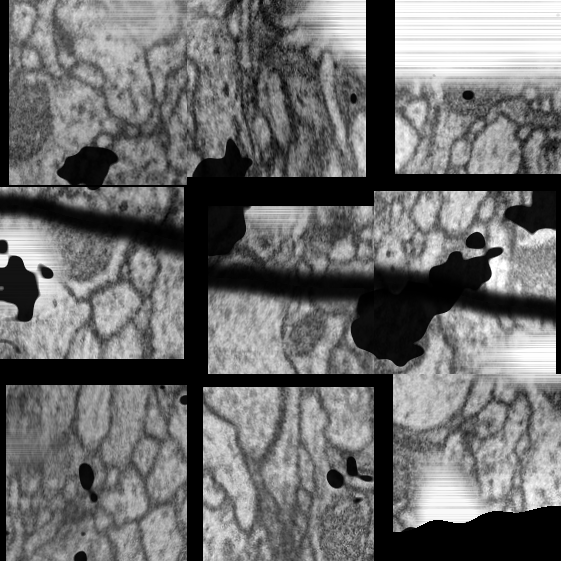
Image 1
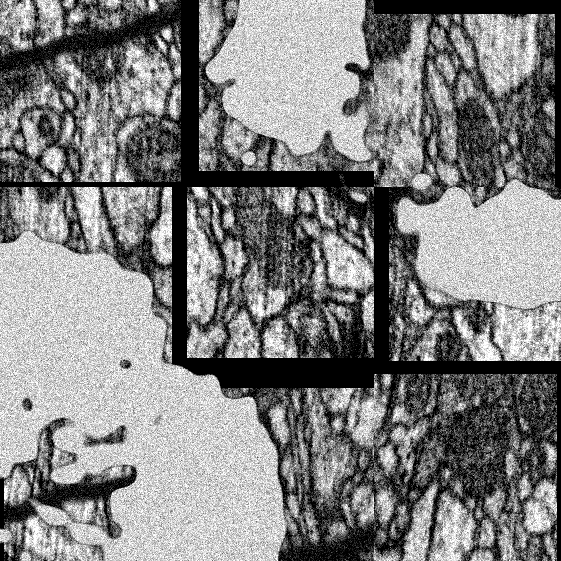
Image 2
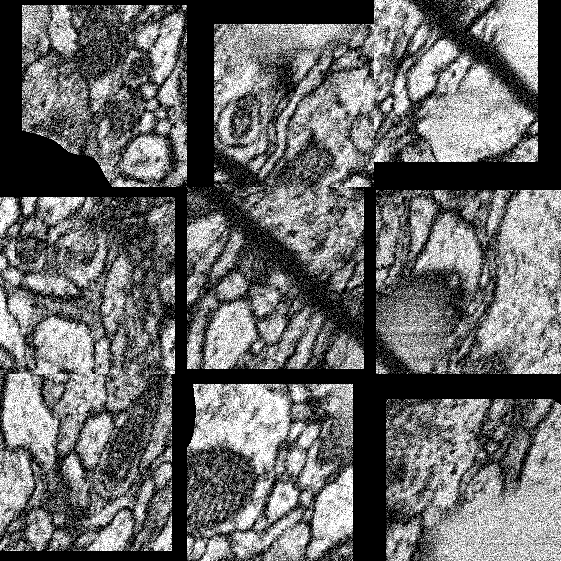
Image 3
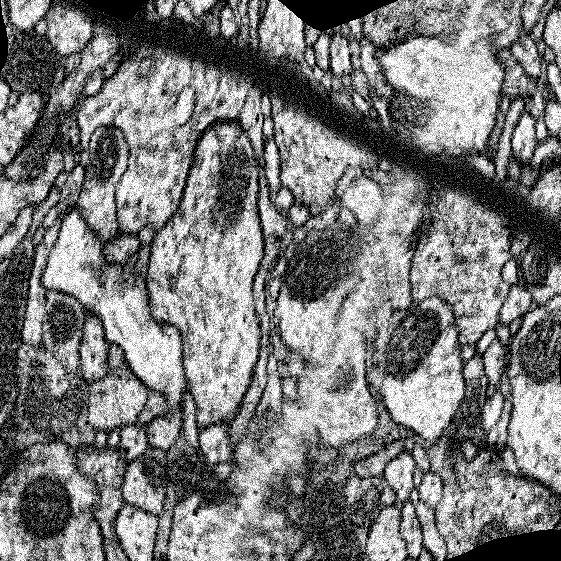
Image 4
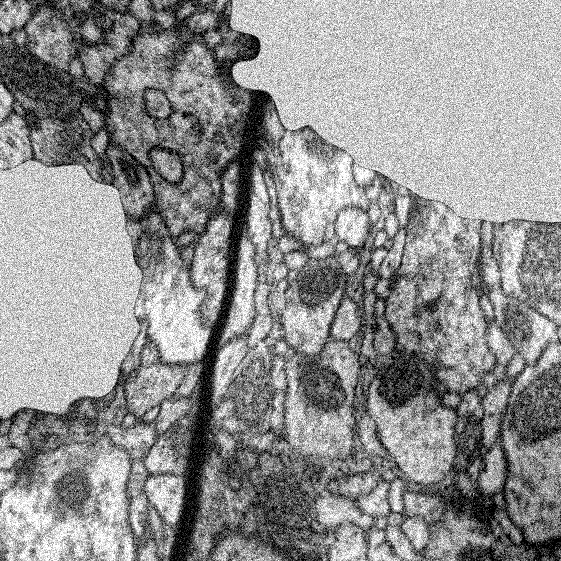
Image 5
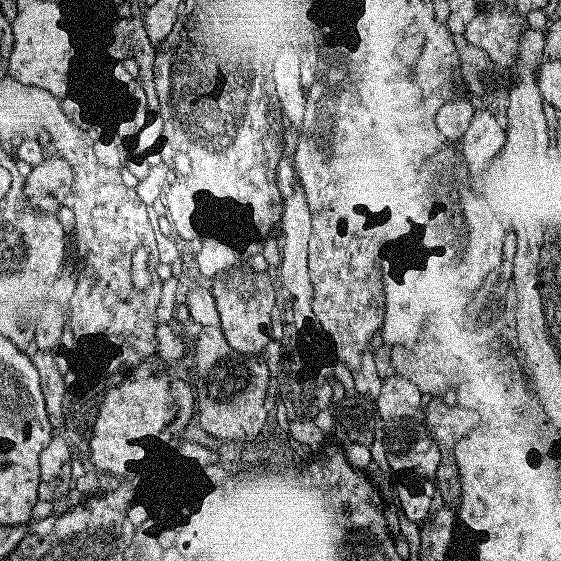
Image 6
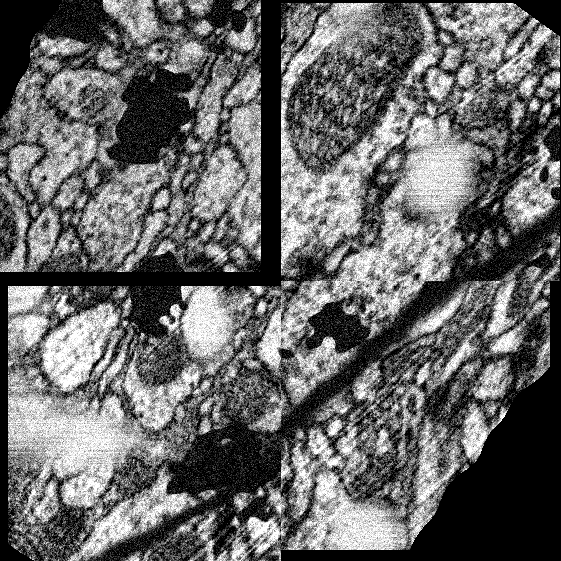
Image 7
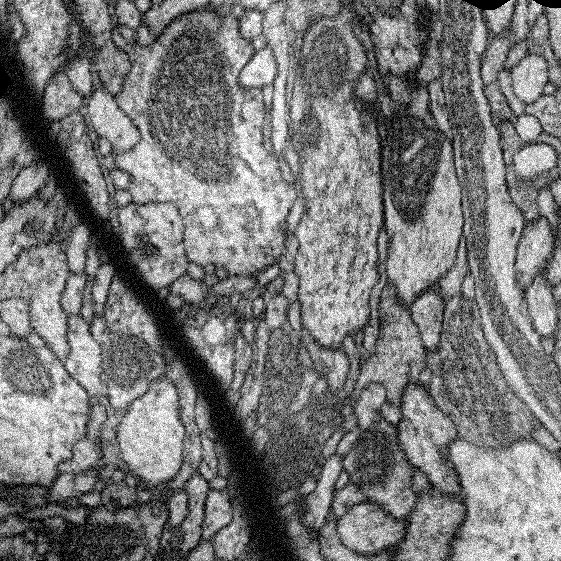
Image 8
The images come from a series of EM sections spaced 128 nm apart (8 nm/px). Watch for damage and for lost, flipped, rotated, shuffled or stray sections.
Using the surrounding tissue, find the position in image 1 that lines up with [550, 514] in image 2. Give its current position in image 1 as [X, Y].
[361, 133]

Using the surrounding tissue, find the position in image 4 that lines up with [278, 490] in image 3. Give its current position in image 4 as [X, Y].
[498, 367]

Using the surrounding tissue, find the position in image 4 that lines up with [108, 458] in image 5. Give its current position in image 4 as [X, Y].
[80, 469]

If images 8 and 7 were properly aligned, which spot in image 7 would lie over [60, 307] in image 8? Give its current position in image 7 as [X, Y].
[64, 178]

